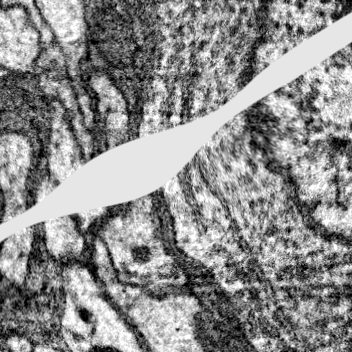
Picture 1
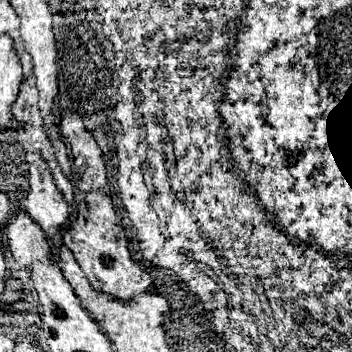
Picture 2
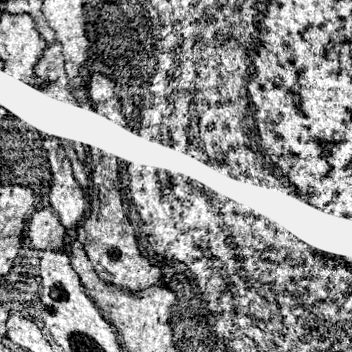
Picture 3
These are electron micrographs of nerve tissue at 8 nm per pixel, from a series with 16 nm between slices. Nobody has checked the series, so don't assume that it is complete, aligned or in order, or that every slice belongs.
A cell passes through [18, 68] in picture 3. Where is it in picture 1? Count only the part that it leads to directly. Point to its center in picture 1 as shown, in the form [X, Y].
[8, 39]

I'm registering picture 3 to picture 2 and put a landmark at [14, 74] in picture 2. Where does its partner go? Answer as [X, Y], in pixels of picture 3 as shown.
[36, 46]

